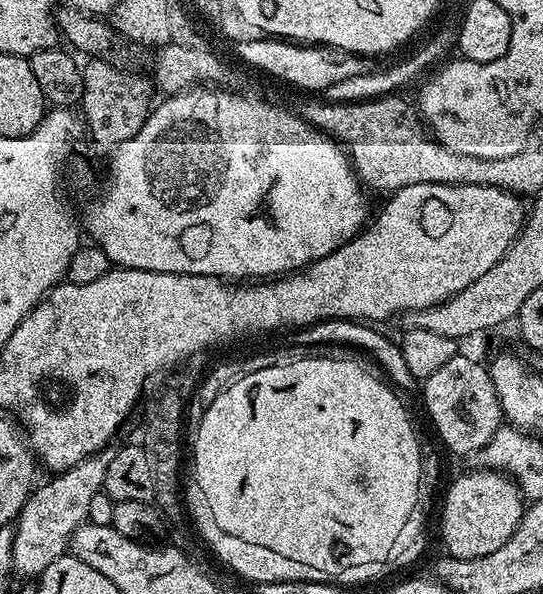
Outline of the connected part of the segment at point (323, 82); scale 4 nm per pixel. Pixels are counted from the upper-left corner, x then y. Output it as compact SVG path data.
M260 37L236 44L235 51L249 65L291 85L309 91L324 92L343 79L367 74L375 69L374 60L368 56L352 55L339 48L325 45L302 45L283 39Z

